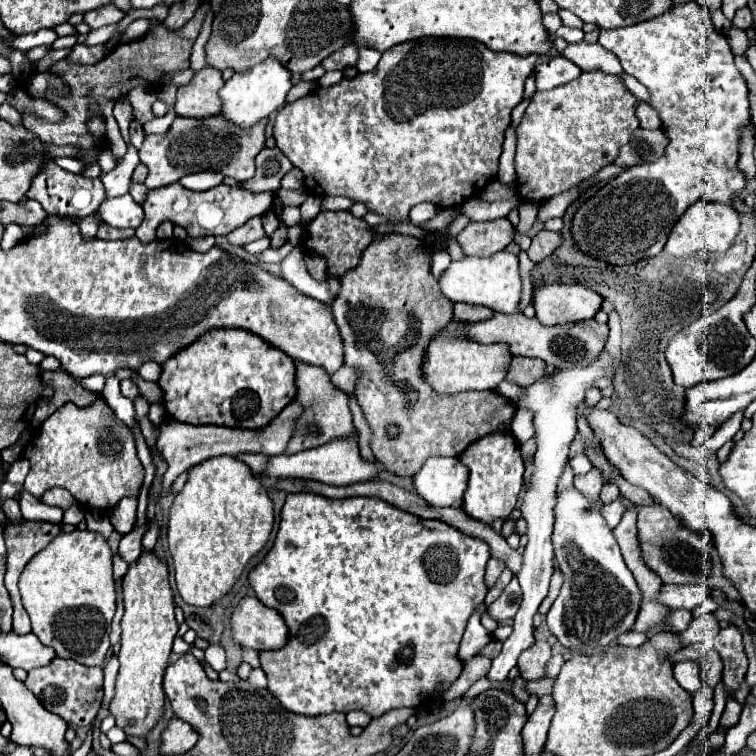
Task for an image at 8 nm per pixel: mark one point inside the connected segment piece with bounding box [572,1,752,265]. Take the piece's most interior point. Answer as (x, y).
(702, 98)

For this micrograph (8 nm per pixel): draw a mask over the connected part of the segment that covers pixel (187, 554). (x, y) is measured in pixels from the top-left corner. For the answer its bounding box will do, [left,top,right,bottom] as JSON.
[168,455,272,607]

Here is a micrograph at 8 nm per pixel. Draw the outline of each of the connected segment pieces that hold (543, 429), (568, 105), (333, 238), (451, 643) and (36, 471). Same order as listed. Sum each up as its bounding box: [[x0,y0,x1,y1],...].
[[488,353,610,685],[516,71,638,205],[300,211,376,279],[248,493,490,717],[24,399,144,509]]

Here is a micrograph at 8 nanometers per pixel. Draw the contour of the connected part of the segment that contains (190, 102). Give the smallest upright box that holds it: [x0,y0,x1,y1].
[174,67,222,119]

